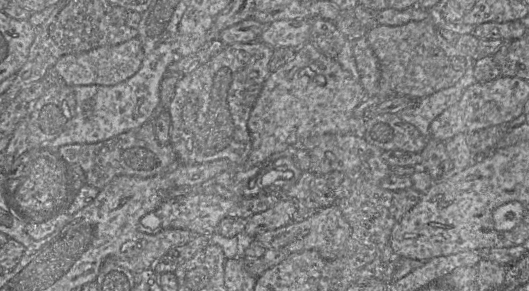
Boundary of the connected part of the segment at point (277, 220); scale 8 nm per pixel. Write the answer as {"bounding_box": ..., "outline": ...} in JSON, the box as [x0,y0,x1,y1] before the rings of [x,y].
{"bounding_box":[242,198,295,241],"outline":[[[284,198],[268,210],[254,214],[247,221],[244,235],[242,236],[243,241],[252,240],[260,233],[291,223],[295,212],[295,201],[290,198]]]}

